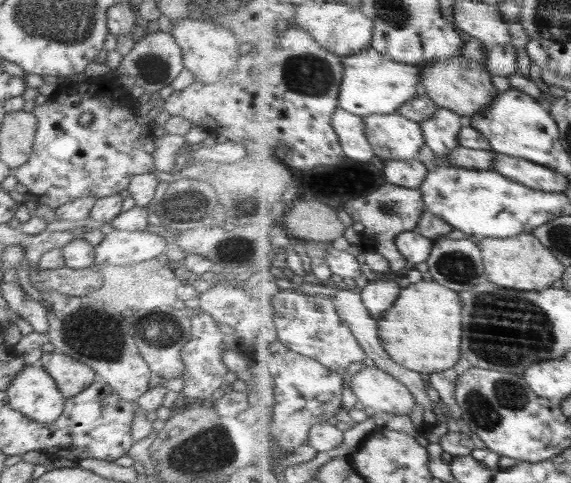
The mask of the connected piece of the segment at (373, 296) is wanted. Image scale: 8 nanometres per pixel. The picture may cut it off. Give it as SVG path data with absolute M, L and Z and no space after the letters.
M394 278L380 279L369 282L362 292L361 296L365 305L371 310L371 313L380 320L400 298L403 292L403 286Z

